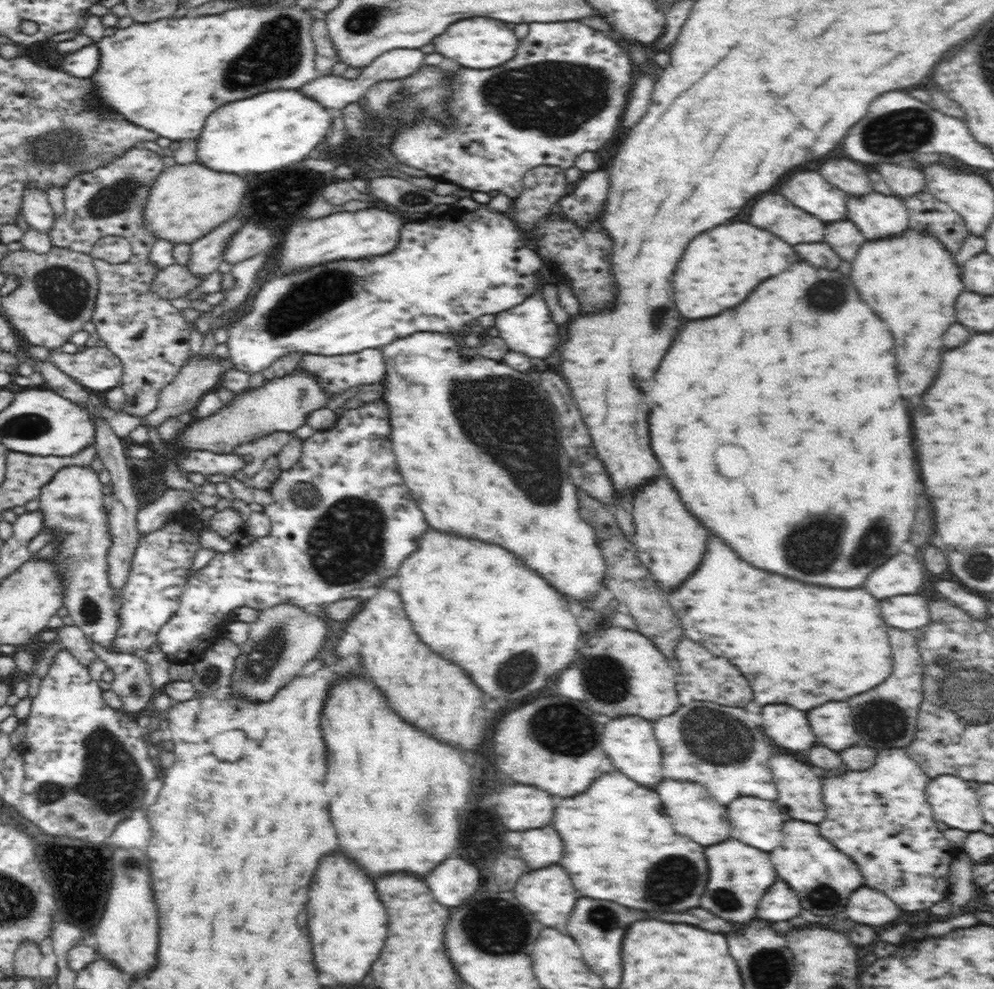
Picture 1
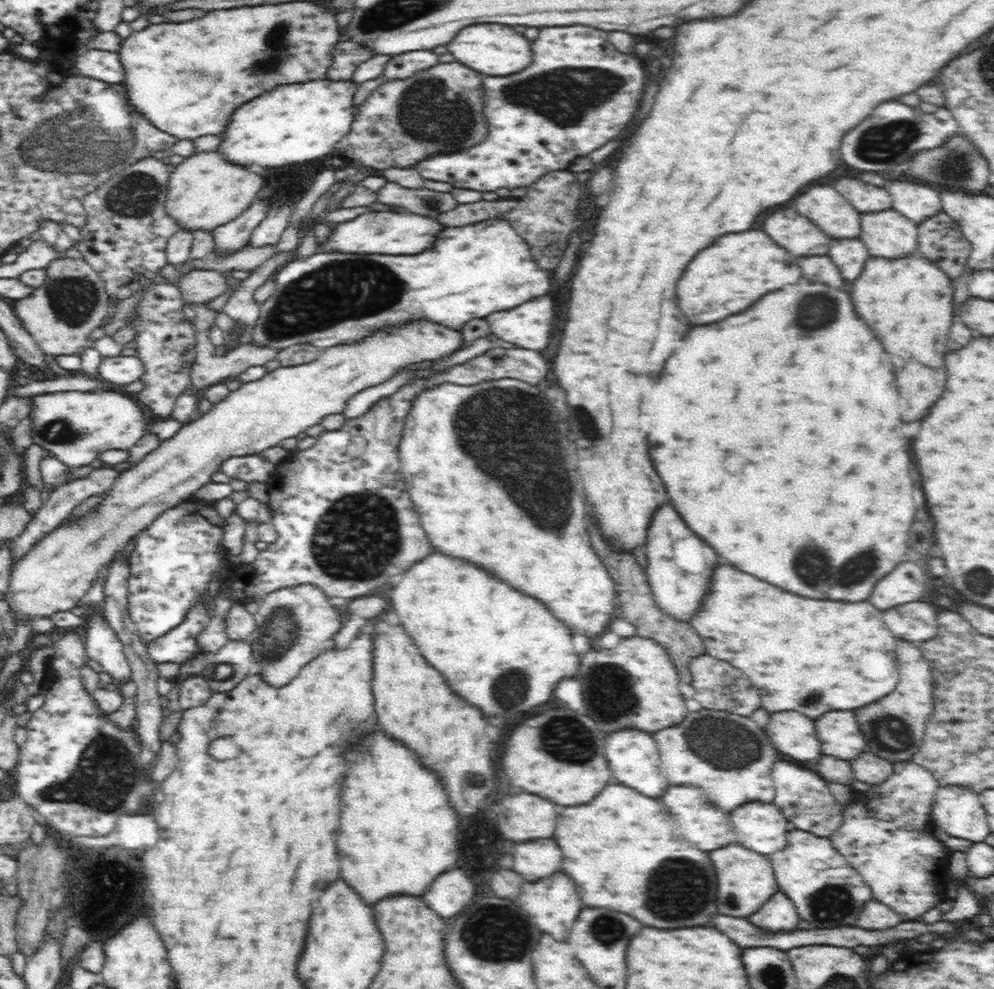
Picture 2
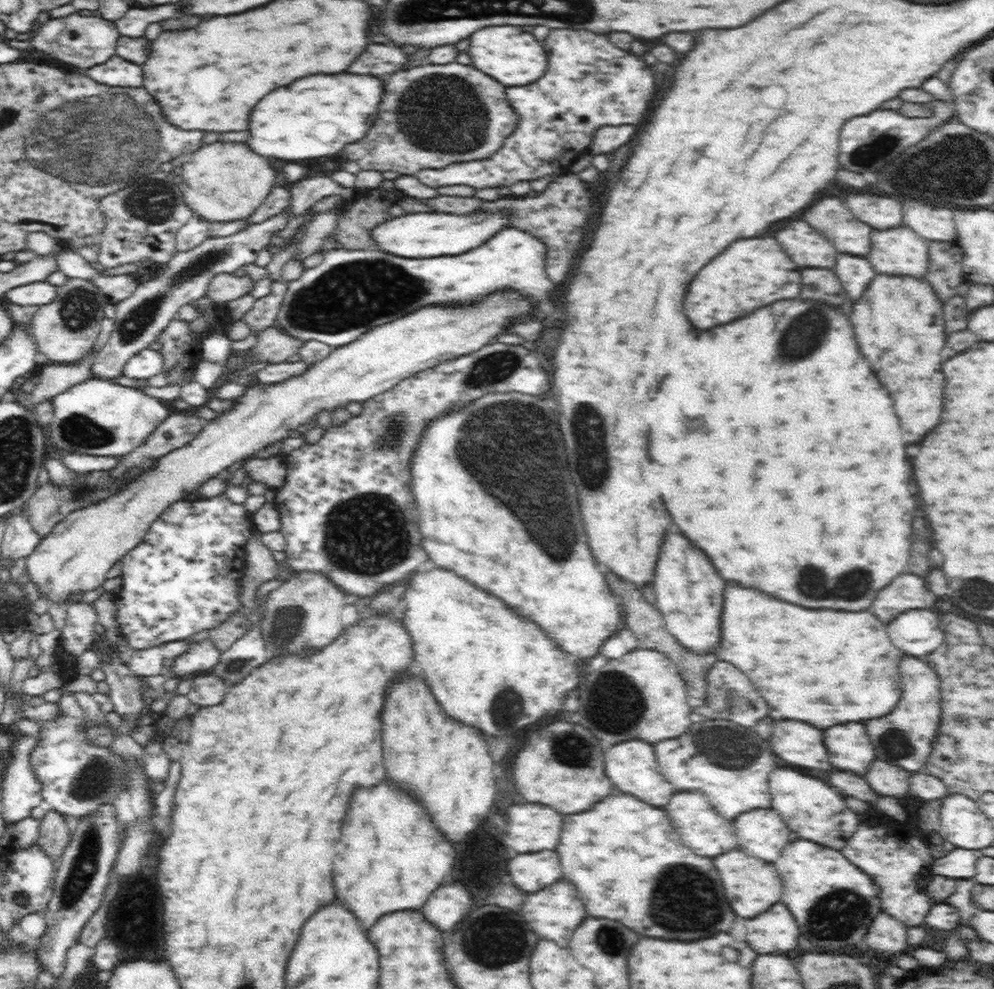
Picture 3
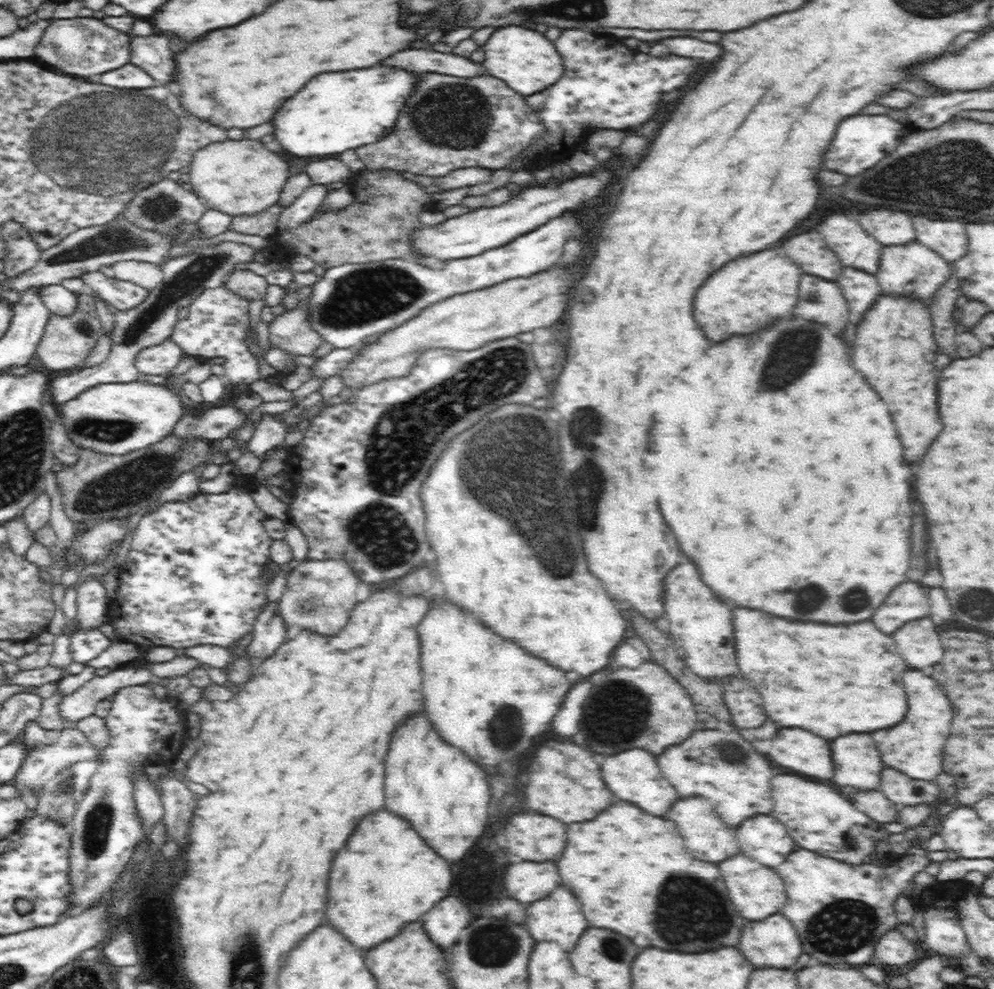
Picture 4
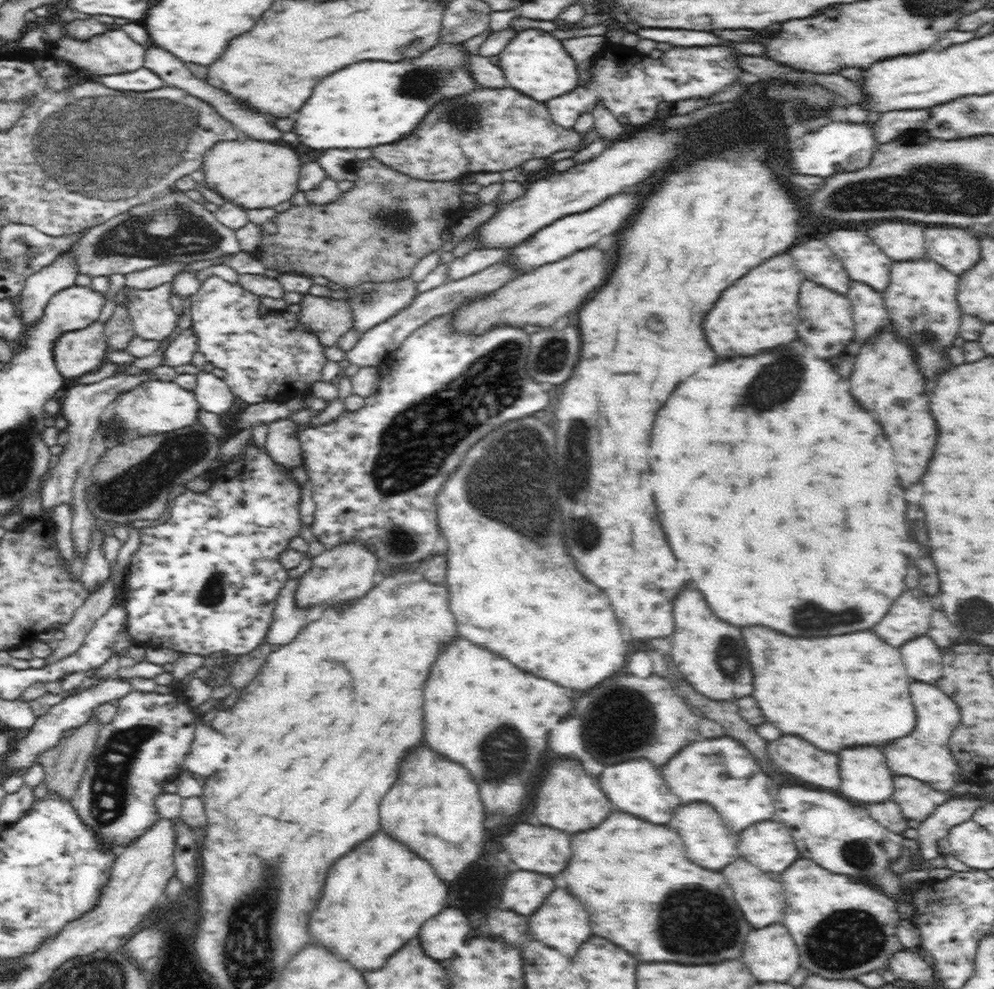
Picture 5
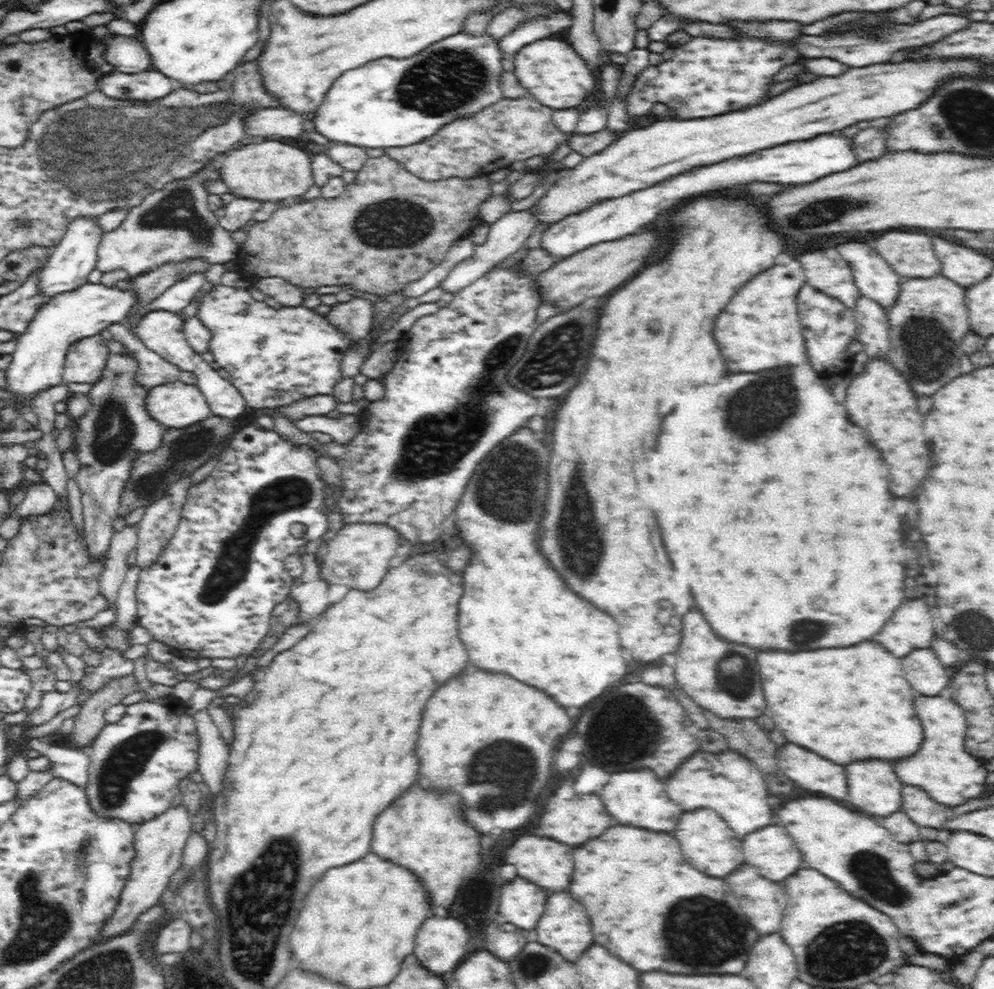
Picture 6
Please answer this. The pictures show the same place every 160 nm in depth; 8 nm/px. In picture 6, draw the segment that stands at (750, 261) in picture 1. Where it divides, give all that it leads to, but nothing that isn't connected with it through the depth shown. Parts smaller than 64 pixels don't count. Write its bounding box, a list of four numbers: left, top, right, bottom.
[713,260,806,372]

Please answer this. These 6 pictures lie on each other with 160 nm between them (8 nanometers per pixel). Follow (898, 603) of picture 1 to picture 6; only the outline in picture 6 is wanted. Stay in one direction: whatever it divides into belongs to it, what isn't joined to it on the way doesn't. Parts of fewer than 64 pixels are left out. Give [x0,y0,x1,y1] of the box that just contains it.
[901,647,950,696]

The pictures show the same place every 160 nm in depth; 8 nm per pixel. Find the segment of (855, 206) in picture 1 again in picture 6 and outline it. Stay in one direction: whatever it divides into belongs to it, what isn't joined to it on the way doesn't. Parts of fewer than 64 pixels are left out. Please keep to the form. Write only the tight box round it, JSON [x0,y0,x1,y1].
[887,274,971,396]

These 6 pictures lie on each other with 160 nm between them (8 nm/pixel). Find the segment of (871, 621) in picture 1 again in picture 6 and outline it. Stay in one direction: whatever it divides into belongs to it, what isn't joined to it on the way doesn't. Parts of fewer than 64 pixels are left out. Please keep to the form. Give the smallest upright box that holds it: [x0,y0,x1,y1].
[755,642,924,764]

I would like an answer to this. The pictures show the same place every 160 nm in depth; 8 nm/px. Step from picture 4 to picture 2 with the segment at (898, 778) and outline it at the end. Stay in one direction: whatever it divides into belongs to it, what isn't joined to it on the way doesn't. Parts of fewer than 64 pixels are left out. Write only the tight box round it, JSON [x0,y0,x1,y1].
[850,752,892,785]

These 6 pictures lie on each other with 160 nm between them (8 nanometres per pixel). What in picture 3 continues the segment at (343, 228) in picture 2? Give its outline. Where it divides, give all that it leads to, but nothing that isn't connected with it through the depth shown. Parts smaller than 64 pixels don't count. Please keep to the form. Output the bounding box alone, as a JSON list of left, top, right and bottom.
[372,212,508,258]

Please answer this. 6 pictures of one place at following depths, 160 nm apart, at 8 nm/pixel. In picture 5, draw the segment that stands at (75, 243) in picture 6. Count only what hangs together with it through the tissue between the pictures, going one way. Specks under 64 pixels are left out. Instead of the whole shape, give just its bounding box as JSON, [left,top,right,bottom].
[18,250,77,333]

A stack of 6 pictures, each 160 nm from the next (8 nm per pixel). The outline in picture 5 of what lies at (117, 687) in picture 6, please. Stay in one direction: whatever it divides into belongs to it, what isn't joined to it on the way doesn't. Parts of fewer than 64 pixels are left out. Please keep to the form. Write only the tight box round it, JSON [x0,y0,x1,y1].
[38,714,99,800]

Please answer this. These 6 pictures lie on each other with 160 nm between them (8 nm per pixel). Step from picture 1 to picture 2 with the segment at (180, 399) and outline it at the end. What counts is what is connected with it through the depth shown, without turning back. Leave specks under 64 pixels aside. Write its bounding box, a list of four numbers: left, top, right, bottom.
[186,305,279,392]

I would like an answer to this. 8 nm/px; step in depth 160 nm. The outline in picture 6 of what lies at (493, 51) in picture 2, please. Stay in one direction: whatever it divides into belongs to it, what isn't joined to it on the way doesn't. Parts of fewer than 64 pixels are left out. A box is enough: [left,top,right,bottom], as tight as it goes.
[512,38,598,109]

